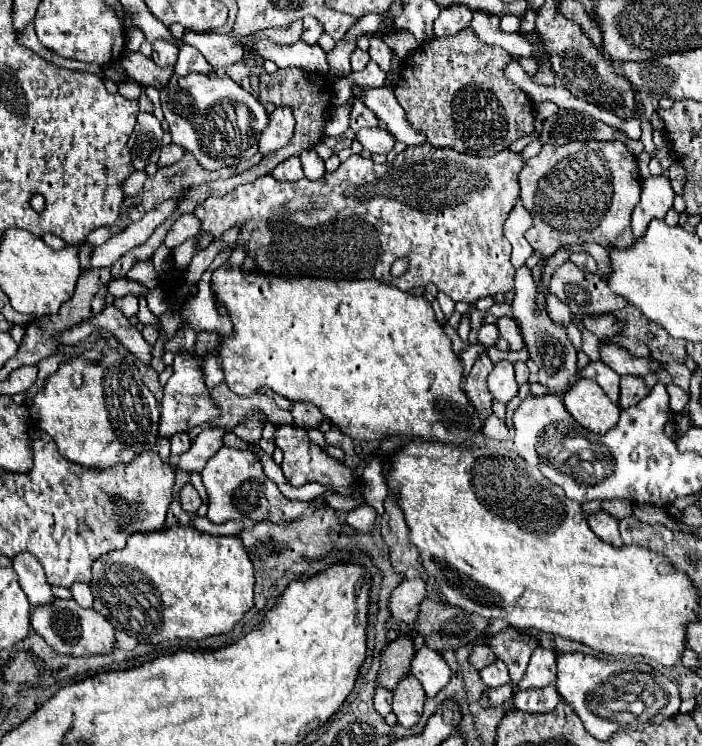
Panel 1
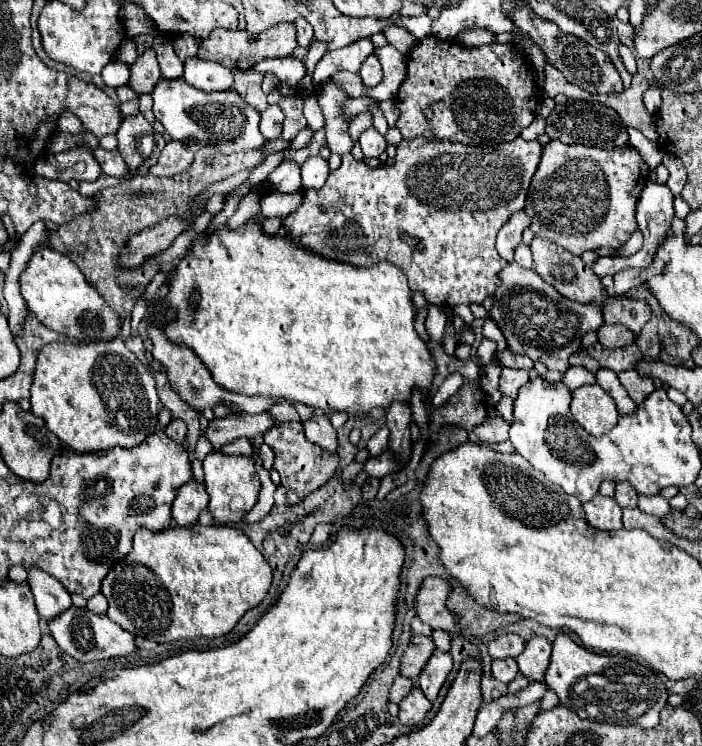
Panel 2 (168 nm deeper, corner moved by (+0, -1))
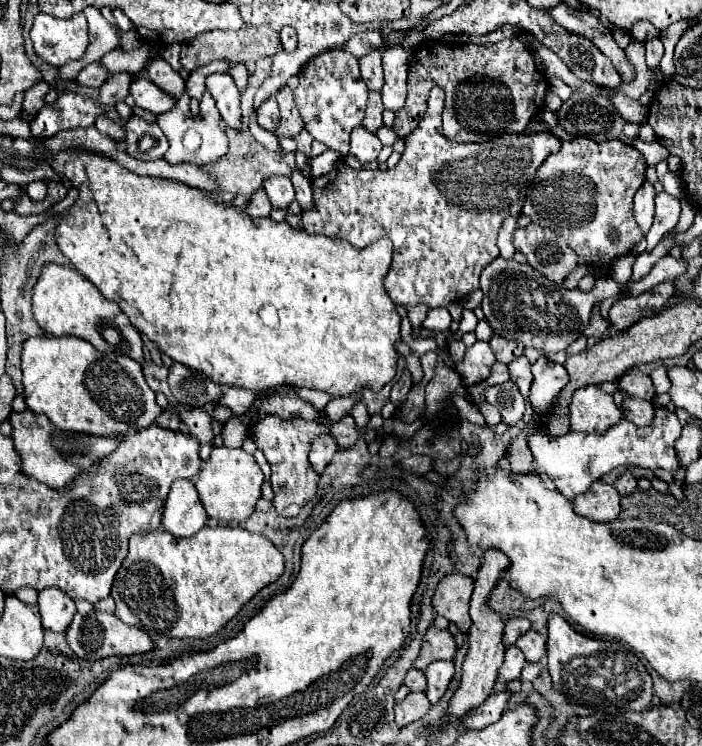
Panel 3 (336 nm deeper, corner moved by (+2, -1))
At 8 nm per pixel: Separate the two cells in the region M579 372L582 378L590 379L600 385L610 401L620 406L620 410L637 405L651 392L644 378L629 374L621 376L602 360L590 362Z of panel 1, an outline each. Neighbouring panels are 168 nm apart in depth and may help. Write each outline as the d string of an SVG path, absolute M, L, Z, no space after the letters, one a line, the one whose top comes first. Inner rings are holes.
M602 360L590 362L586 367L579 370L579 372L582 378L590 379L600 385L600 387L604 389L606 395L608 395L610 401L615 403L615 405L619 405L621 379L619 373L616 373L614 369L608 367Z
M629 374L622 375L619 395L620 410L637 405L637 403L648 396L650 392L651 389L646 385L644 378Z

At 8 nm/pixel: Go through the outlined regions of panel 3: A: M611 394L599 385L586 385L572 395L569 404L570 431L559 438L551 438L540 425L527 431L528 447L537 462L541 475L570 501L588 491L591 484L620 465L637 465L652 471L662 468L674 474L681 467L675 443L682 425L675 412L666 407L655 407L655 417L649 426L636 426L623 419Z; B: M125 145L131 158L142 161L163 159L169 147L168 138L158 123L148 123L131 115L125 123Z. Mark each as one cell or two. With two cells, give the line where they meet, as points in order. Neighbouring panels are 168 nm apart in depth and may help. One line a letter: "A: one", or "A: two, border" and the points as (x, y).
A: two, border (622, 419), (603, 433), (570, 430)
B: one

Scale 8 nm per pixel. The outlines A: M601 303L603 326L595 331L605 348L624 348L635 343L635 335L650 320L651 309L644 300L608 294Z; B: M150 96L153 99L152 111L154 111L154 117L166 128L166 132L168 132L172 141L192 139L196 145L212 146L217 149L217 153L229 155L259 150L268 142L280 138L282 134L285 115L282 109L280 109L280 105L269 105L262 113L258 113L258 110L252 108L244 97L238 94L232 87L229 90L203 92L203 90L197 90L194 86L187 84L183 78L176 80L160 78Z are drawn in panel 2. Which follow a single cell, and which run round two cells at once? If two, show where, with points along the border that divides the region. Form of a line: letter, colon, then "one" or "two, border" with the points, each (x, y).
A: two, border (603, 324), (616, 323), (625, 325), (635, 334)
B: two, border (260, 113), (258, 128), (262, 137), (267, 142)

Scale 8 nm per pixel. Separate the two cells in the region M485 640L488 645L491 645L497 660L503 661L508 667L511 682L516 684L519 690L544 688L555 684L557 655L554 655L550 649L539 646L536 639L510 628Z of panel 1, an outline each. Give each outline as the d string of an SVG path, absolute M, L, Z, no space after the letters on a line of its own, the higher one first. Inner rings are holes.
M505 629L485 639L491 645L497 660L503 661L508 667L512 684L517 684L526 672L530 656L539 642L527 634Z
M536 647L530 656L526 672L516 685L519 690L544 688L554 685L556 681L556 658L557 655L550 649Z

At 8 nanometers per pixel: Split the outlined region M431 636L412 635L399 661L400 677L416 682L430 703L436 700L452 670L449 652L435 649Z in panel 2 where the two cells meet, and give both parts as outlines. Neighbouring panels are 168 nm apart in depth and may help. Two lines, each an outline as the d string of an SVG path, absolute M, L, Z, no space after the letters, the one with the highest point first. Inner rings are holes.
M412 635L410 644L405 647L399 661L400 677L408 678L413 682L417 681L424 665L427 665L435 651L435 643L432 640L431 636Z
M435 649L430 656L427 665L420 672L416 684L422 689L424 696L430 703L436 700L439 690L444 685L448 674L452 670L452 656L449 652L441 652Z

